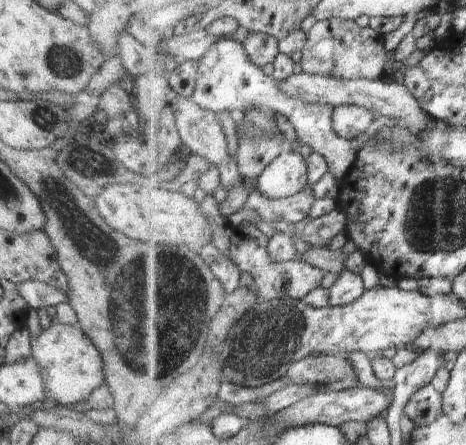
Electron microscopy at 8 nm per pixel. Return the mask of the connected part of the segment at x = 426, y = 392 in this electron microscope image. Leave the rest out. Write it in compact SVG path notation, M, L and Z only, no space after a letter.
M432 384L423 387L408 404L406 413L417 426L430 425L444 415L444 394Z

